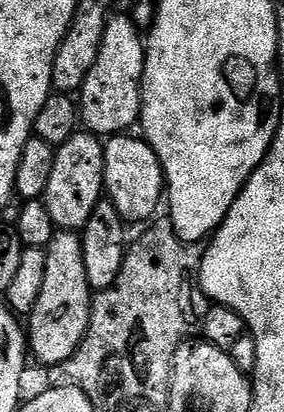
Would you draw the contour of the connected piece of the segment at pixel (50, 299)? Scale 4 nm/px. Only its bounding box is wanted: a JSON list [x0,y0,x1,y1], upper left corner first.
[26,230,93,366]

